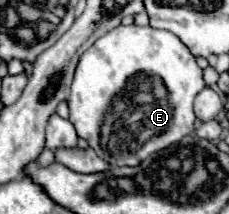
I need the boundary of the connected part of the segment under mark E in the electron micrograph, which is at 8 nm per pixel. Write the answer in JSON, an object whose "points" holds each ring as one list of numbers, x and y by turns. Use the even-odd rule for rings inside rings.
{"points":[[120,24,116,30,110,30,96,40,80,56,68,98,70,122,74,124,78,136,84,138,110,166,138,166,150,154,166,150,194,132,196,116,192,102,204,86,206,84,196,58,172,32,156,30,152,26,140,28,136,24]]}

